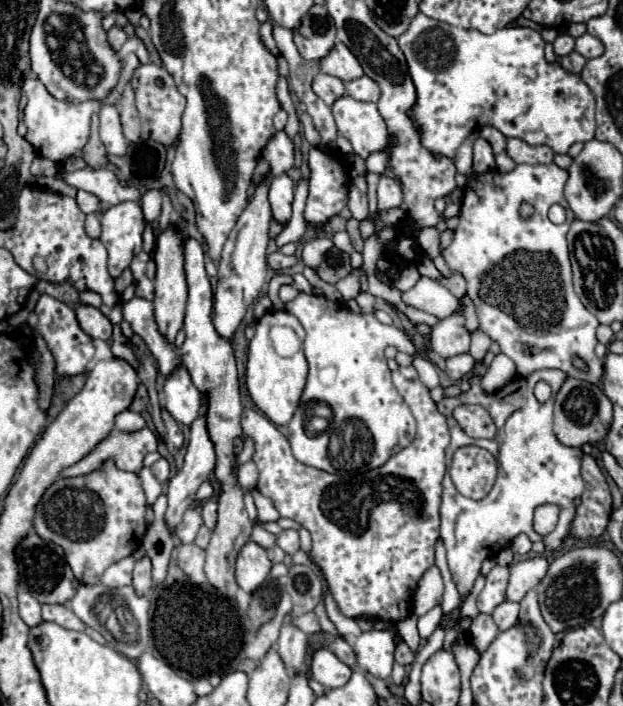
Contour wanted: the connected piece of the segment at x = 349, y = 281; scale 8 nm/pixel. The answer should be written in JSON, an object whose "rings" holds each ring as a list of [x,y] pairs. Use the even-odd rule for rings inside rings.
{"rings":[[[349,274],[347,278],[339,280],[339,282],[335,284],[335,288],[343,294],[343,298],[345,298],[345,300],[355,298],[355,296],[359,294],[359,278],[357,278],[357,276],[353,276],[353,274]]]}

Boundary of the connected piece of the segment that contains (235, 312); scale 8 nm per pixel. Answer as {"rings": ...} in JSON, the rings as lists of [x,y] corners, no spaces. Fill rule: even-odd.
{"rings":[[[263,176],[255,184],[255,196],[249,200],[245,212],[237,220],[235,228],[231,230],[223,252],[219,260],[219,284],[215,290],[215,304],[213,304],[213,324],[221,338],[231,340],[235,330],[245,318],[247,308],[257,300],[261,286],[267,278],[267,230],[271,222],[271,206],[267,200],[267,188],[269,188],[271,176]]]}

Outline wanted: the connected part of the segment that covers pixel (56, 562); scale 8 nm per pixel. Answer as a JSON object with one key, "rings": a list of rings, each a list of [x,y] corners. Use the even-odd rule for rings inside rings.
{"rings":[[[35,532],[27,534],[15,548],[15,558],[19,566],[19,588],[25,592],[31,592],[31,596],[37,598],[41,604],[65,604],[75,596],[77,582],[71,572],[71,568],[65,562],[63,548],[41,540]]]}

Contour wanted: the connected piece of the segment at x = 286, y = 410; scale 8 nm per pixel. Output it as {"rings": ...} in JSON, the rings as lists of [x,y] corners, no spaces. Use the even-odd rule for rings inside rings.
{"rings":[[[271,310],[267,312],[263,318],[257,320],[255,326],[255,336],[249,342],[249,358],[247,358],[247,392],[251,396],[251,400],[255,402],[255,406],[277,426],[287,426],[295,408],[299,406],[299,398],[307,380],[307,360],[303,356],[303,352],[297,352],[293,358],[281,358],[279,354],[275,354],[271,342],[269,342],[269,328],[273,324],[283,324],[283,326],[291,326],[297,336],[305,336],[303,326],[299,324],[299,320],[291,314],[287,314],[285,310]]]}

